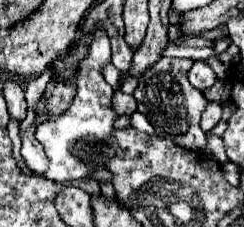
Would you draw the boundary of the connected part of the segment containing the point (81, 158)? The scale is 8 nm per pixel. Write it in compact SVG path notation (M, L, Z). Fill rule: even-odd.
M92 30L90 32L90 46L88 46L88 58L80 62L78 74L70 80L76 86L76 96L70 104L70 108L56 120L50 120L46 124L40 124L36 128L36 140L44 146L50 164L46 170L46 178L54 182L66 182L66 178L86 178L92 176L96 168L106 168L110 158L116 156L116 138L114 134L114 120L118 114L112 108L112 86L106 84L102 68L110 64L110 38L106 30ZM78 142L98 142L104 146L104 152L74 152L74 146Z

